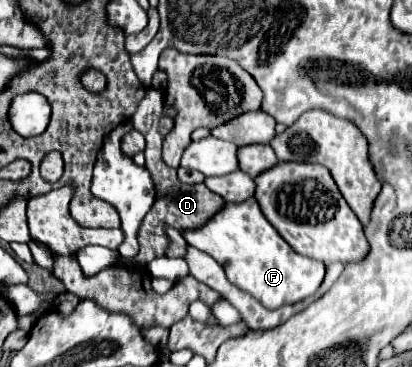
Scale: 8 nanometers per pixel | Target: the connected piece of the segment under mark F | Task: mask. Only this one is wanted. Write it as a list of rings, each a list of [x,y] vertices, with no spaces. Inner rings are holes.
[[[255,197],[241,203],[225,203],[203,227],[185,229],[181,235],[187,245],[211,255],[225,269],[225,275],[233,285],[251,293],[267,309],[303,301],[319,289],[325,275],[325,265],[321,261],[299,255],[289,247],[265,219]]]

